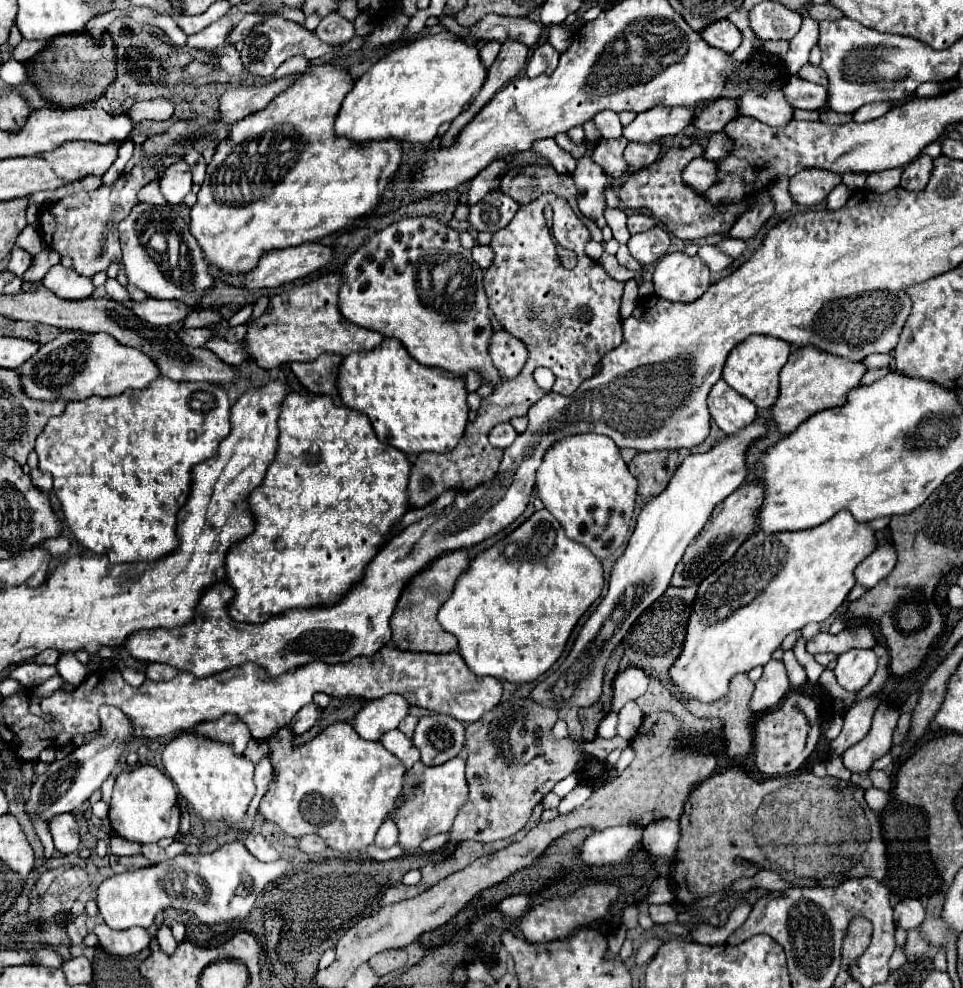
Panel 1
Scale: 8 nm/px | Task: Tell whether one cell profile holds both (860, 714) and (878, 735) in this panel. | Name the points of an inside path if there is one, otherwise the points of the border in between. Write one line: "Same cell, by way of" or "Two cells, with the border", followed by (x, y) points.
Two cells, with the border (842, 758), (842, 755), (850, 747), (853, 747), (866, 737), (870, 730), (875, 710), (882, 703)

